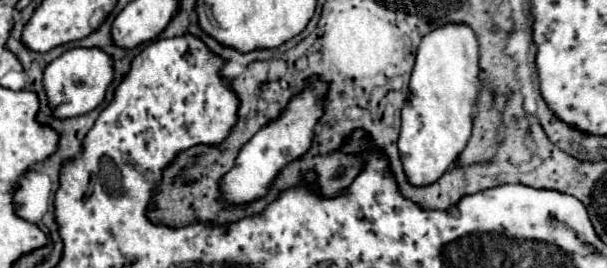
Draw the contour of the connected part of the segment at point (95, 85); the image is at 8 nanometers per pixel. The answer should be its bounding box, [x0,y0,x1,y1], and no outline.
[43,47,115,119]

